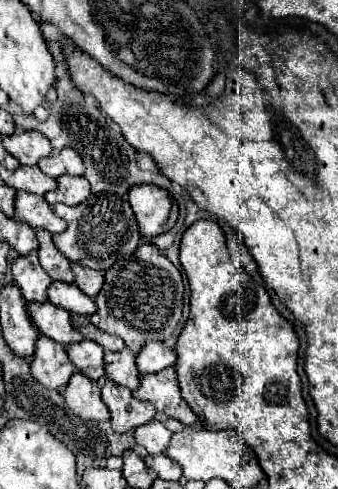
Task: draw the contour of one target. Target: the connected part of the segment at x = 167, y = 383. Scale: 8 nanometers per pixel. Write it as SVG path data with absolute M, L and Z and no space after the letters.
M166 368L158 374L142 374L140 388L134 390L132 396L138 400L152 402L158 412L164 412L166 416L180 420L184 426L192 426L198 422L196 414L180 396L174 368Z

